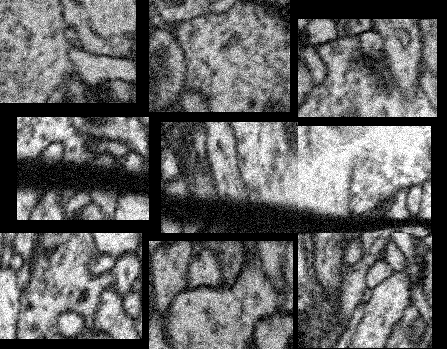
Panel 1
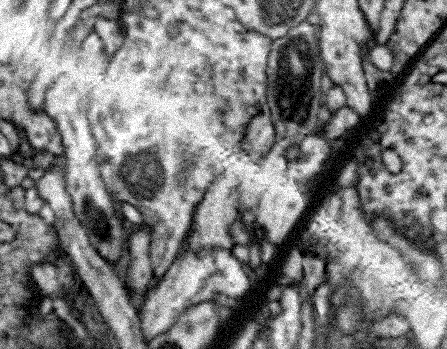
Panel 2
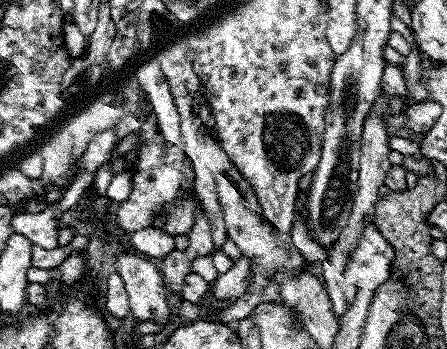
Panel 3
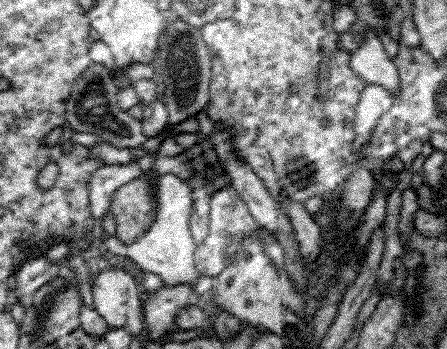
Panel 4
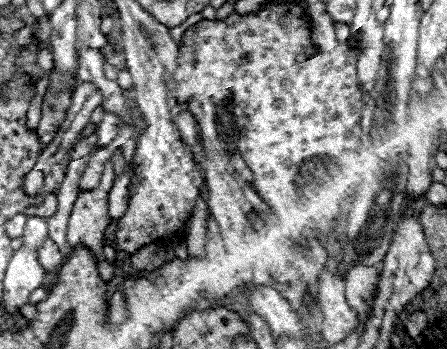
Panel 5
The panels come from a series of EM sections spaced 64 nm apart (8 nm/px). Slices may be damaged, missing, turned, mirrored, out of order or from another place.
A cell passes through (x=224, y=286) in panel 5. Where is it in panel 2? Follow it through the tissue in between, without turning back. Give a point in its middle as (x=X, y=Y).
(x=191, y=279)

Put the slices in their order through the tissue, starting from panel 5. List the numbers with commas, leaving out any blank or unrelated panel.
5, 3, 2, 4, 1

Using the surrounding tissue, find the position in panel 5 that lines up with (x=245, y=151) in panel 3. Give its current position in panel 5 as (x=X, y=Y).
(x=274, y=194)

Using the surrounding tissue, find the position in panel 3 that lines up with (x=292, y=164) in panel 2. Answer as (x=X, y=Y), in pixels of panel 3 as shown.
(x=167, y=90)

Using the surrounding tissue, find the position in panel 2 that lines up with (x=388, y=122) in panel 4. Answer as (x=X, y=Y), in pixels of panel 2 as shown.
(x=52, y=125)

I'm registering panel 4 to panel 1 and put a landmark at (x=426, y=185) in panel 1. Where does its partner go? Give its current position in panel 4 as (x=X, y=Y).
(x=431, y=149)

